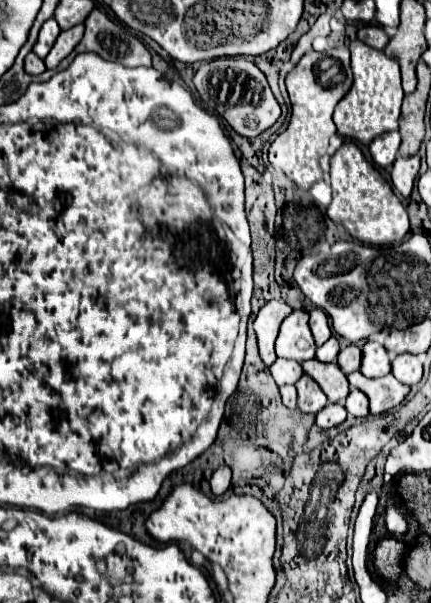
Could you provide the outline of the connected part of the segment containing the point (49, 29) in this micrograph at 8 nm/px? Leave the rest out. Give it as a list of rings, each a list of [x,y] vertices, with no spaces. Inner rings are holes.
[[[55,19],[45,21],[45,25],[39,31],[39,39],[37,39],[35,47],[33,47],[33,53],[37,53],[41,59],[45,59],[47,53],[51,51],[51,47],[53,47],[53,43],[55,43],[55,39],[57,39],[59,33],[61,33],[61,29],[59,29],[59,25],[57,25]]]

